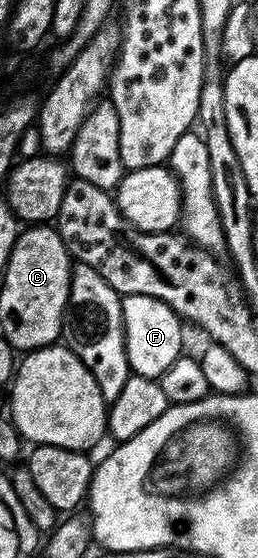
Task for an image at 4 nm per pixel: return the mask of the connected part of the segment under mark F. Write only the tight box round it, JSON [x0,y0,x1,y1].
[122,295,183,378]

